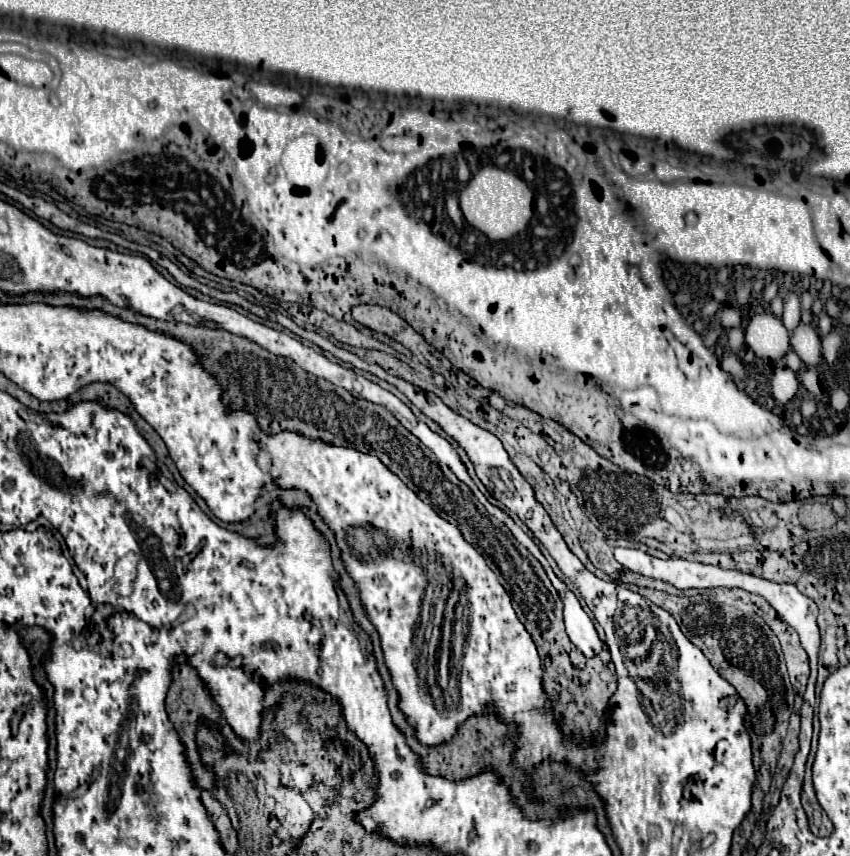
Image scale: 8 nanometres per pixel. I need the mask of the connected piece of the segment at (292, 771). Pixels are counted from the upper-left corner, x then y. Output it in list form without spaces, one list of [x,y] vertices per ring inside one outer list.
[[[297,765],[297,767],[289,767],[287,769],[287,783],[291,787],[297,789],[307,789],[311,785],[311,773],[305,765]]]

